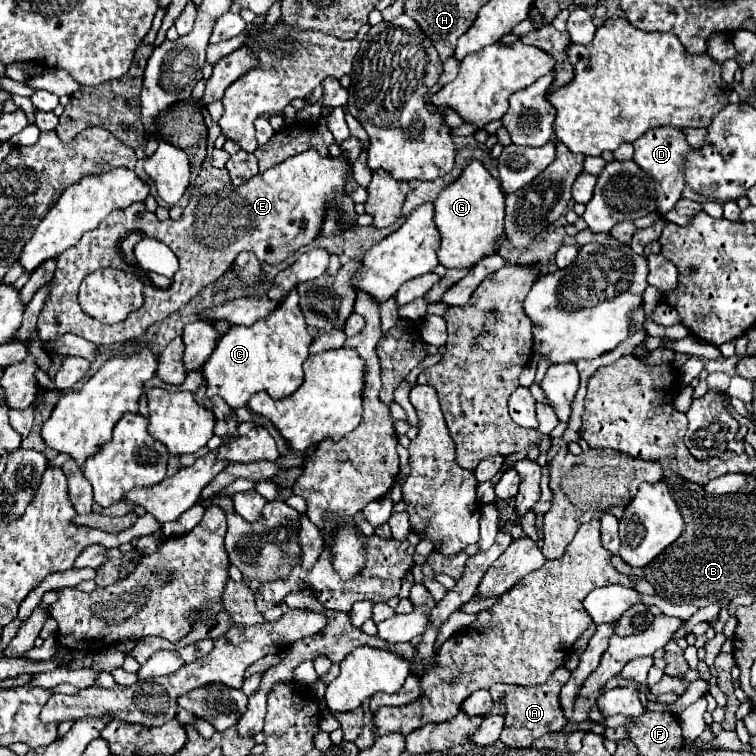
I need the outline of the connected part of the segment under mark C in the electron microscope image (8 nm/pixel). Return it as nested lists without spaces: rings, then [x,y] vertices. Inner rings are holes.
[[[292,289],[270,317],[256,321],[250,327],[230,327],[230,331],[218,341],[204,365],[208,385],[206,395],[220,395],[232,409],[246,407],[246,401],[258,391],[266,391],[272,399],[288,397],[302,385],[302,363],[308,357],[310,343],[312,337],[298,307],[298,293]]]

